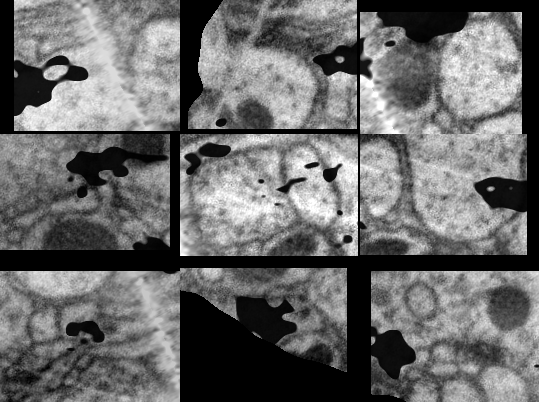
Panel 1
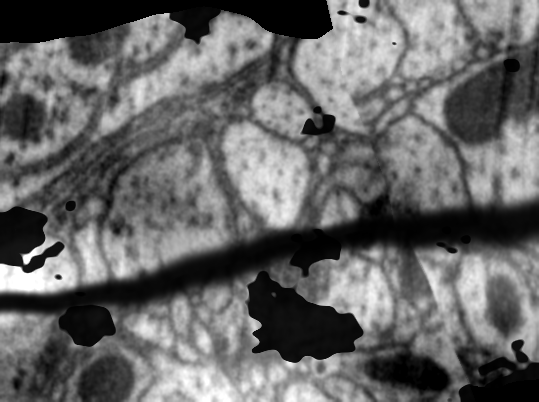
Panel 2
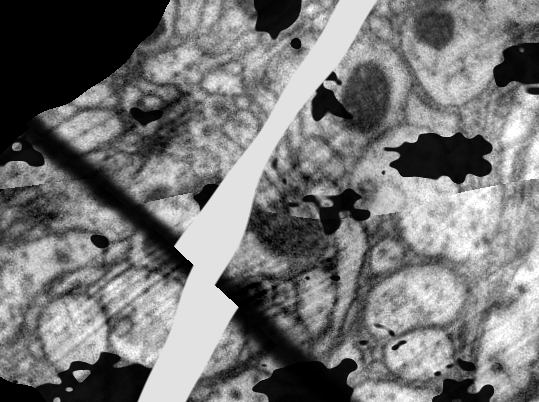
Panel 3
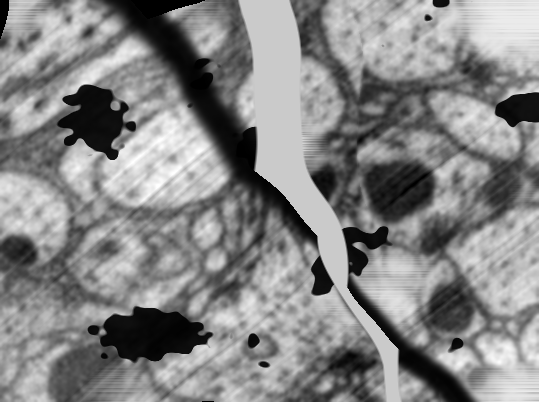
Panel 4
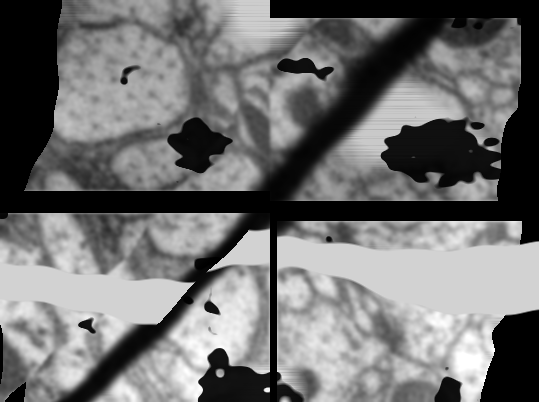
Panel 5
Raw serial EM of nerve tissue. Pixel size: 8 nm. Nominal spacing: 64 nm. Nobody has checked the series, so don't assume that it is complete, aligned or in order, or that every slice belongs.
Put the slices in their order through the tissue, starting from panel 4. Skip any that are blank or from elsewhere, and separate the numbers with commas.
4, 5, 1, 3, 2

